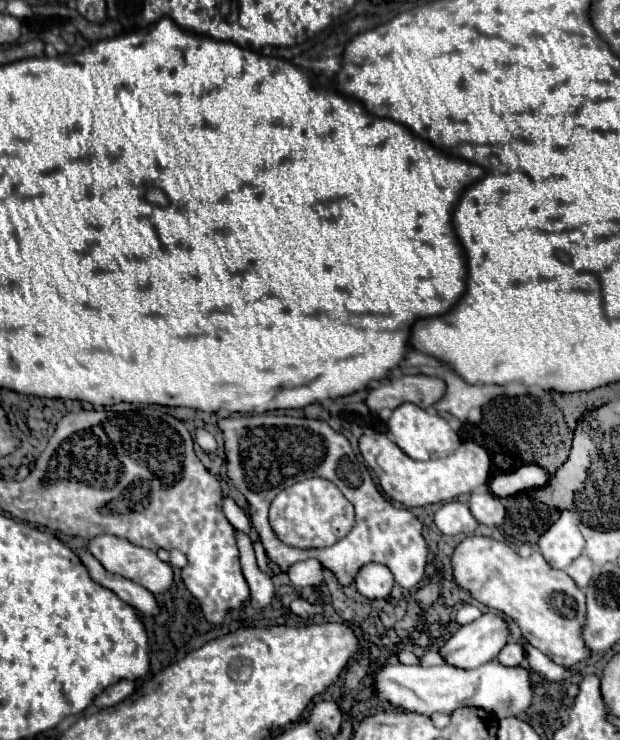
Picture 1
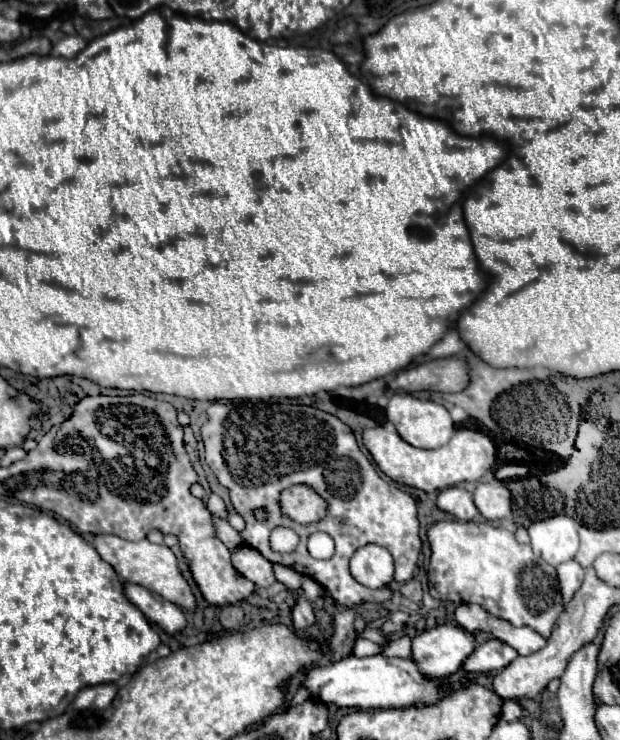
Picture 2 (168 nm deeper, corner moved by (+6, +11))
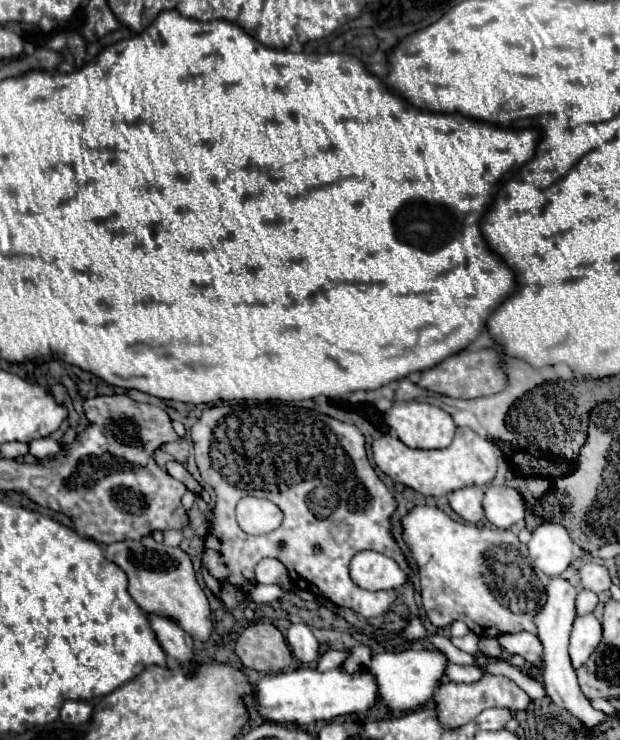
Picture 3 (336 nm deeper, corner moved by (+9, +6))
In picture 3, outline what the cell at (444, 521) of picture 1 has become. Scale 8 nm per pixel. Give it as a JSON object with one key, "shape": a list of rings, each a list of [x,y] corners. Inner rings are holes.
{"shape":[[[463,487],[463,489],[457,489],[453,493],[447,495],[449,499],[449,505],[453,507],[453,511],[457,515],[461,515],[465,521],[469,523],[481,523],[485,521],[485,513],[483,513],[483,487]]]}

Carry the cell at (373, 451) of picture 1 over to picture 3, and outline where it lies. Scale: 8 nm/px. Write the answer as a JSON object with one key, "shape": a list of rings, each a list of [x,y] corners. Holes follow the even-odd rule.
{"shape":[[[459,427],[453,443],[439,451],[411,449],[397,437],[383,435],[381,439],[373,441],[373,459],[377,467],[393,481],[407,485],[425,497],[443,497],[461,487],[487,485],[497,473],[497,455],[493,441],[481,437],[469,427]]]}

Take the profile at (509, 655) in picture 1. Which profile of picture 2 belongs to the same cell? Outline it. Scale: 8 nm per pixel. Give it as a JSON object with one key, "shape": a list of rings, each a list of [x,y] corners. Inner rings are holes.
{"shape":[[[490,638],[480,644],[464,662],[464,670],[470,674],[488,674],[492,670],[502,670],[510,660],[514,660],[518,652],[502,640]]]}

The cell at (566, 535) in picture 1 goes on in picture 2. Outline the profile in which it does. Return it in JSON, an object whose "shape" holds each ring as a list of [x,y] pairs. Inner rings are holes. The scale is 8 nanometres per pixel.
{"shape":[[[564,514],[534,522],[528,528],[534,554],[552,566],[558,566],[566,560],[576,560],[580,550],[578,530],[582,525],[578,518]]]}

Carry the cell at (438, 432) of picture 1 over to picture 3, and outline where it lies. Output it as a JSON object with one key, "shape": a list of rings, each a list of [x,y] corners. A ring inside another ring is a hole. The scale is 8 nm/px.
{"shape":[[[419,401],[393,403],[393,407],[385,413],[385,423],[395,429],[397,437],[407,447],[415,447],[415,449],[443,449],[453,441],[453,435],[457,429],[453,423],[453,417],[445,413],[441,407]]]}

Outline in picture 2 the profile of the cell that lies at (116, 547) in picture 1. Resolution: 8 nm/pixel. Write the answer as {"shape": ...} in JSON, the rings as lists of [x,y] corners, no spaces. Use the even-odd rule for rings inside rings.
{"shape":[[[96,534],[92,538],[92,546],[100,554],[100,558],[104,562],[108,562],[120,574],[122,580],[140,584],[140,586],[160,594],[162,598],[174,602],[180,608],[192,610],[196,606],[190,584],[182,578],[182,574],[178,570],[178,560],[166,544],[158,546],[158,544],[150,544],[146,538],[138,540],[138,542],[130,542],[130,540],[122,540],[120,536],[114,536],[114,534]]]}

